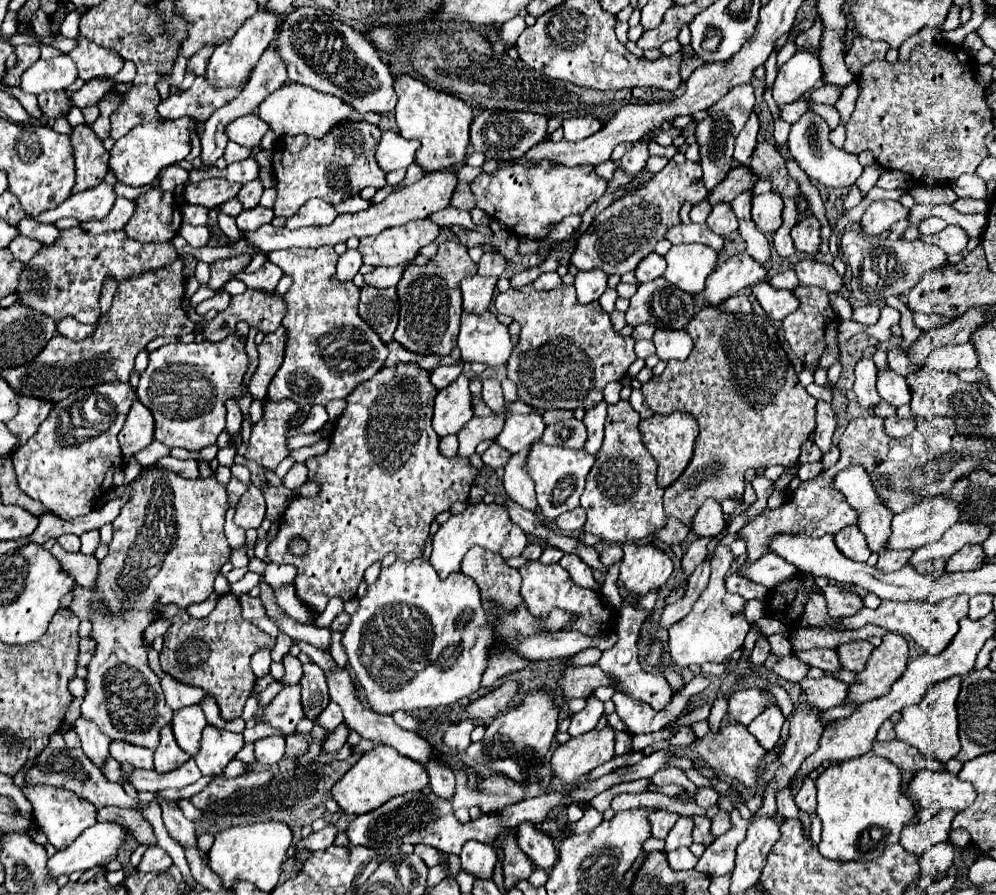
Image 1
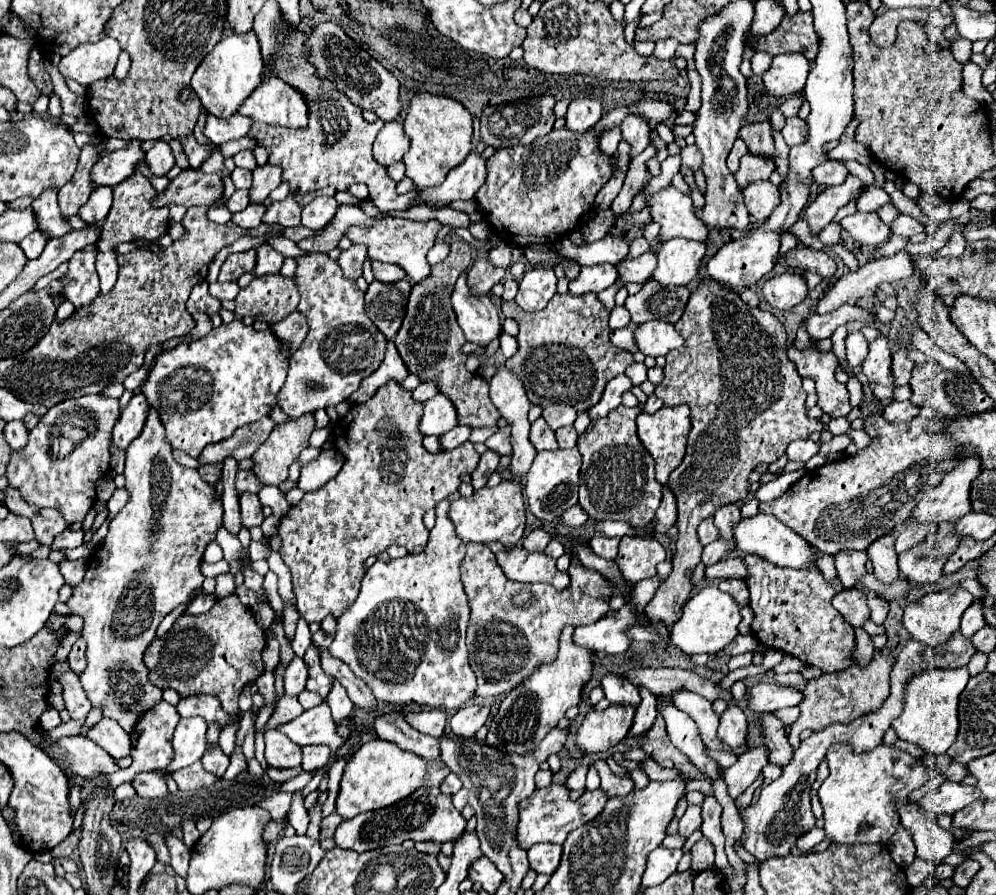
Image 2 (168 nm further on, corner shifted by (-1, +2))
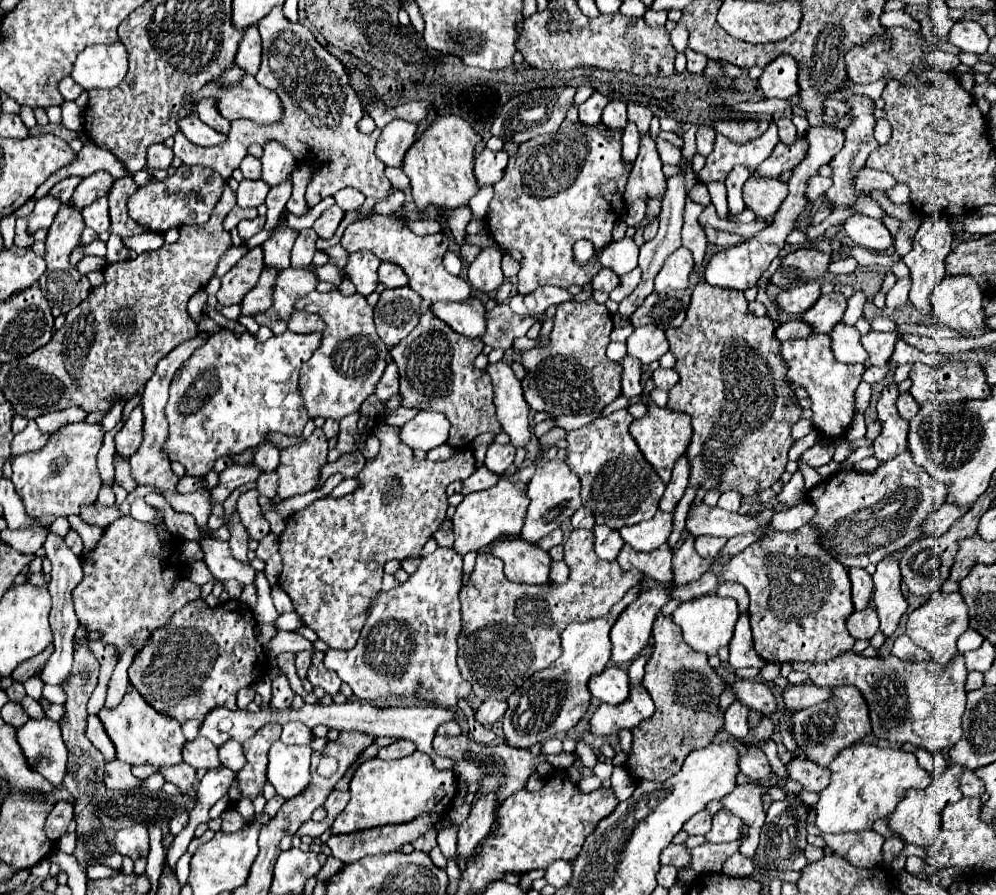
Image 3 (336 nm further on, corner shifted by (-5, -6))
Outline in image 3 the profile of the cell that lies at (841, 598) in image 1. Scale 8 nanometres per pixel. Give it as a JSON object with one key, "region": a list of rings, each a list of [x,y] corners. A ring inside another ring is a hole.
{"region":[[[867,607],[863,611],[855,611],[847,619],[847,629],[855,639],[871,639],[879,631],[879,619],[873,607]]]}

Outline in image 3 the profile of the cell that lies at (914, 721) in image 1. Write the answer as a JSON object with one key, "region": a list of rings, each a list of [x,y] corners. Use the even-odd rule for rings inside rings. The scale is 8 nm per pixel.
{"region":[[[847,651],[845,655],[839,655],[837,659],[831,659],[829,663],[791,663],[795,671],[803,671],[811,677],[815,685],[853,685],[861,691],[861,695],[867,701],[873,737],[879,741],[889,741],[893,745],[905,745],[913,743],[927,751],[939,751],[949,749],[961,739],[961,715],[965,711],[965,661],[963,655],[955,655],[947,665],[937,665],[935,661],[903,661],[895,655],[889,657],[861,657],[853,651]]]}

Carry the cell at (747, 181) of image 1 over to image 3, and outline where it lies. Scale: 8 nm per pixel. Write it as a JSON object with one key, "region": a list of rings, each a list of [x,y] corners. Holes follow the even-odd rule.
{"region":[[[805,135],[797,137],[797,143],[791,143],[791,145],[785,145],[779,141],[773,153],[753,173],[759,177],[767,177],[767,179],[779,177],[783,171],[789,171],[797,163],[801,163],[801,159],[805,159],[805,151],[807,151]]]}

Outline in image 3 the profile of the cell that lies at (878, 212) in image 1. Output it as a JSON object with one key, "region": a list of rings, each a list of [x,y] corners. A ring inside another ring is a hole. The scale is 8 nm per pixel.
{"region":[[[853,215],[845,221],[843,227],[845,227],[847,235],[853,239],[853,243],[859,247],[865,247],[865,249],[875,251],[875,253],[893,247],[891,233],[877,219],[871,219],[865,215]]]}

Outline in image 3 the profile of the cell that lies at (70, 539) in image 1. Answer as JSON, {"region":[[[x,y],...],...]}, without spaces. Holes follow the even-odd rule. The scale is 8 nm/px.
{"region":[[[69,529],[69,533],[65,535],[65,543],[75,555],[83,553],[83,541],[81,541],[81,537],[79,537],[79,533],[75,529]]]}

